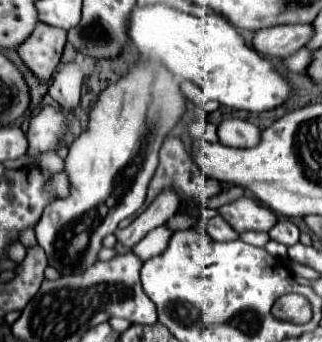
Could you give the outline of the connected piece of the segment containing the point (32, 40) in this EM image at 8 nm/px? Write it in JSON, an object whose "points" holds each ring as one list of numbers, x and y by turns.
{"points":[[38,22,36,30,28,36,28,40,24,40,24,44,18,46,18,54,26,62,26,66,42,82,46,82,60,62,64,44,66,44,64,30]]}

